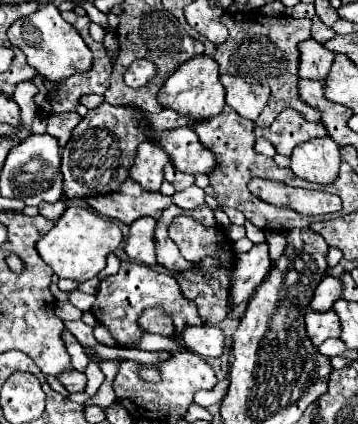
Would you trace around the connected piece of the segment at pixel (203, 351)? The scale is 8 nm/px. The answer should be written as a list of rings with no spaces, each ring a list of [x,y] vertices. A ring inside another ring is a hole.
[[[189,326],[183,332],[183,342],[189,350],[201,356],[221,356],[225,352],[225,334],[211,326]]]

